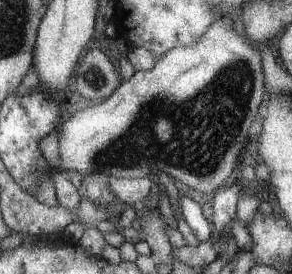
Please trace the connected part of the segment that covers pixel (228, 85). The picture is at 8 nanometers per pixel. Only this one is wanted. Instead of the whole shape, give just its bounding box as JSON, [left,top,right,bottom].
[29,18,265,207]

